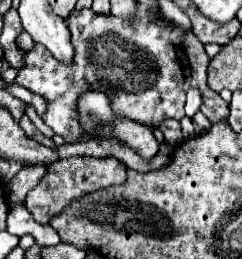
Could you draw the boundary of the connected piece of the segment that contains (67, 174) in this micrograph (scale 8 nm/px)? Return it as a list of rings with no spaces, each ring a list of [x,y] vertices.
[[[69,157],[69,159],[59,159],[51,165],[47,165],[47,175],[37,183],[35,189],[27,193],[25,207],[33,215],[37,223],[49,223],[53,215],[57,215],[65,205],[69,205],[73,199],[83,197],[85,193],[93,193],[97,189],[107,189],[111,185],[123,185],[127,179],[127,167],[117,161],[115,157],[103,157],[103,159],[93,159],[93,157]]]

